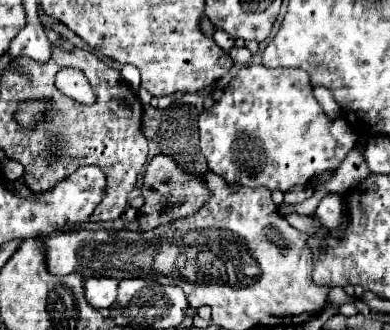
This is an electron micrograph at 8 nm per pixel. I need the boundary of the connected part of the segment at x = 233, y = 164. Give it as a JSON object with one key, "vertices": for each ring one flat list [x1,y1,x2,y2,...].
{"vertices":[[247,65,247,67,243,67,243,69,239,69,239,73,227,83,227,87,223,89,223,95,213,103,213,107,211,109,205,109,201,115,199,115,199,133,201,133,201,137,199,137,199,147,201,147,201,153,205,155,205,159,207,159,207,165,209,165,209,169,213,171,213,173,217,173,217,175,221,175,227,183,241,183,241,187,265,187,265,189,269,189,269,191,289,191,291,187,295,187,295,185,305,185,305,183,309,183,311,179,315,179,315,177,319,177,319,175,325,175,325,173,333,173,339,165,341,165,341,161,347,157,347,153,353,149,353,145,355,145,355,141,357,141,357,135,355,135,355,131,351,129,351,125,347,125,345,123,345,119,335,119,335,121,331,121,325,113,323,113,323,109,321,109,321,105,317,103,317,99,313,97,313,89,311,89,311,83,309,83,309,75,305,73,305,71,301,71,301,69,285,69,285,67,279,67,279,69,267,69,265,65]]}

